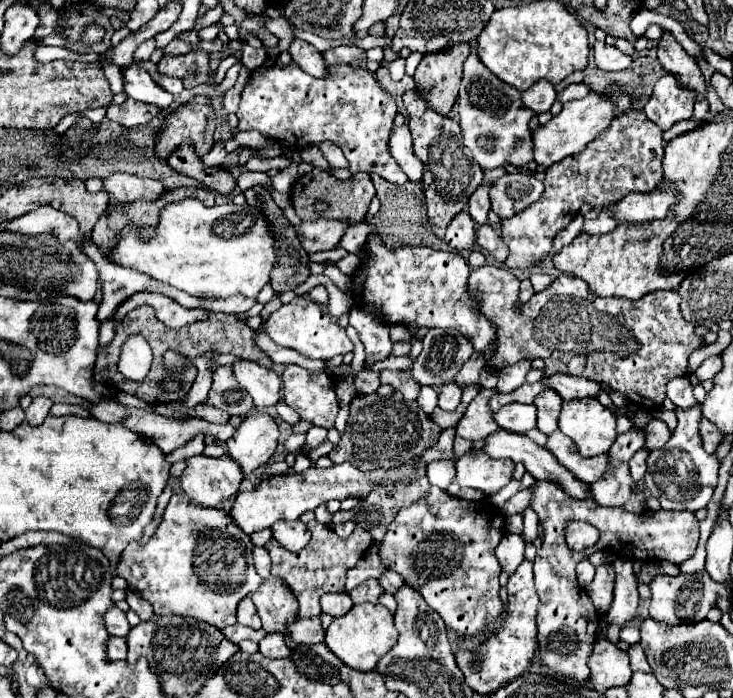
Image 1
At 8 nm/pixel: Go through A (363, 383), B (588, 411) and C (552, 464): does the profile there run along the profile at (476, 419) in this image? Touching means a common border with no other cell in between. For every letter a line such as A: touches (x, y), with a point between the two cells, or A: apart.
A: apart
B: apart
C: touches (491, 433)

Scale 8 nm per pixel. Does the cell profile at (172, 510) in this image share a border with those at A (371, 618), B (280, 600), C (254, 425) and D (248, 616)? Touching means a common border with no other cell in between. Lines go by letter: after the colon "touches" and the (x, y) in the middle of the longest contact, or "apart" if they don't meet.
A: apart
B: touches (258, 587)
C: apart
D: touches (237, 606)

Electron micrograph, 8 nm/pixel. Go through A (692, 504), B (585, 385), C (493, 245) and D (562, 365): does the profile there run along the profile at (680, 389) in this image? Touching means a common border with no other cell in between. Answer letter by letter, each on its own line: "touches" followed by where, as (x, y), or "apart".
A: touches (685, 409)
B: apart
C: apart
D: touches (672, 379)

